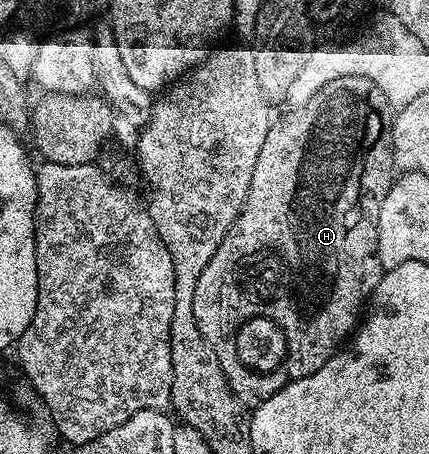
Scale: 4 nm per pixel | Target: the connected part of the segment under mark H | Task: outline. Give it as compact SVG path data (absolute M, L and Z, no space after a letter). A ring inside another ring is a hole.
M345 75L327 83L321 91L313 95L309 103L292 105L287 111L280 121L279 118L272 120L269 135L265 135L265 143L261 146L261 155L257 155L257 163L253 167L253 183L249 183L249 195L243 209L237 215L233 227L229 227L225 239L221 239L221 247L213 251L213 259L209 259L205 271L201 271L201 279L197 279L197 291L193 291L193 316L197 318L197 327L201 327L201 335L205 335L209 347L217 351L217 359L221 363L227 386L244 407L265 403L269 395L277 395L277 391L281 391L281 387L289 382L305 375L313 375L313 371L321 371L328 359L334 357L344 342L352 336L365 306L370 302L371 295L385 272L377 255L377 219L381 215L381 203L385 203L385 195L389 195L395 181L393 179L397 176L391 134L393 110L386 101L385 93L371 79ZM251 313L267 313L267 317L275 317L275 321L279 321L283 329L287 329L287 341L291 341L291 361L287 361L287 365L283 365L283 369L279 369L275 377L251 377L250 364L235 358L237 347L233 347L231 333L235 333L235 325L243 323L243 317L251 317Z

